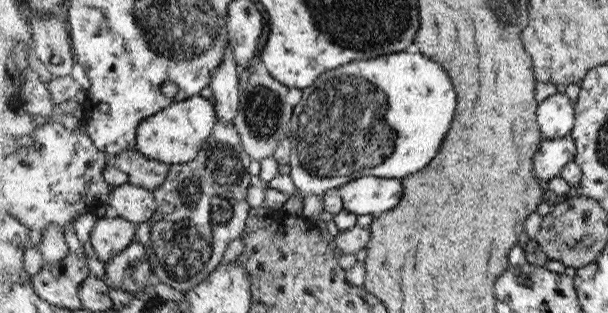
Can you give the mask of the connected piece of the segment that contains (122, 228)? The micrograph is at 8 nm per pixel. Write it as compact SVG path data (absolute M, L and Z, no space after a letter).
M103 217L96 222L91 234L96 255L104 264L109 263L137 241L135 224L123 217Z

